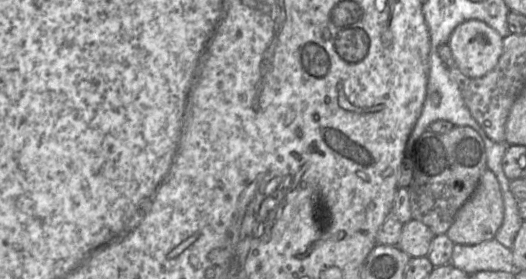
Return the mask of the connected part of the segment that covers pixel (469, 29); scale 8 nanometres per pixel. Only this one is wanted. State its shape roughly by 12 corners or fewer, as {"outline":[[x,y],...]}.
{"outline":[[470,19],[448,45],[459,70],[482,77],[499,61],[503,37]]}

